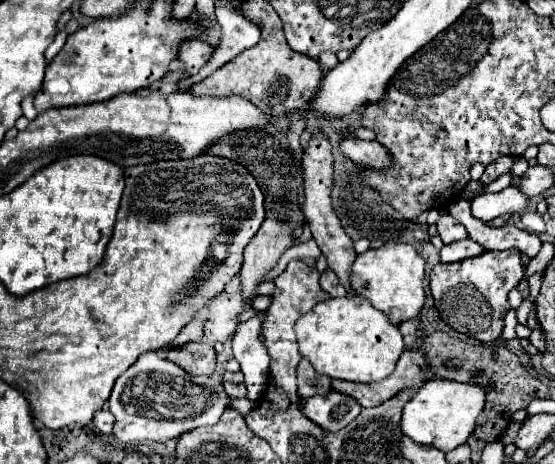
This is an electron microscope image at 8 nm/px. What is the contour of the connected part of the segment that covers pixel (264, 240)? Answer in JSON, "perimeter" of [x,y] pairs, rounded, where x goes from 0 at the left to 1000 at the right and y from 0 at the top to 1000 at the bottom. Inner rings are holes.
{"perimeter":[[[539,252],[517,295],[481,295],[463,282],[438,282],[405,295],[398,308],[377,321],[380,334],[398,334],[416,347],[427,347],[449,364],[449,373],[463,386],[474,420],[477,420],[477,450],[481,468],[456,511],[456,519],[441,532],[441,563],[434,580],[434,631],[438,653],[456,662],[463,640],[463,619],[477,606],[477,593],[495,580],[506,550],[528,532],[532,494],[546,489],[550,463],[542,459],[542,416],[546,416],[546,381],[542,381],[542,338],[546,317],[539,313],[539,291],[550,278],[550,261]]]}

